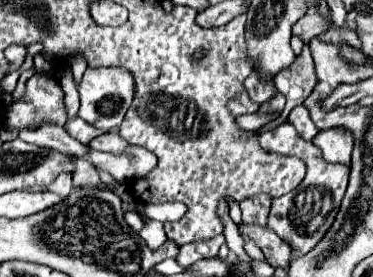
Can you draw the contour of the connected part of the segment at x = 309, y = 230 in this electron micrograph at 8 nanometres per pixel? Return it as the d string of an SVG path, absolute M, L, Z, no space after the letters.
M283 122L275 130L263 132L259 136L259 144L267 152L297 156L307 166L307 174L295 190L291 190L289 194L283 194L279 198L273 198L271 214L269 214L269 222L267 222L267 228L273 230L277 236L281 236L281 240L285 240L293 248L295 258L303 256L323 238L323 234L333 224L333 220L337 216L337 210L339 210L339 204L341 204L341 198L343 198L345 188L347 188L349 166L325 162L323 156L321 156L321 150L313 142L305 142L297 134L297 130L293 128L291 122Z

